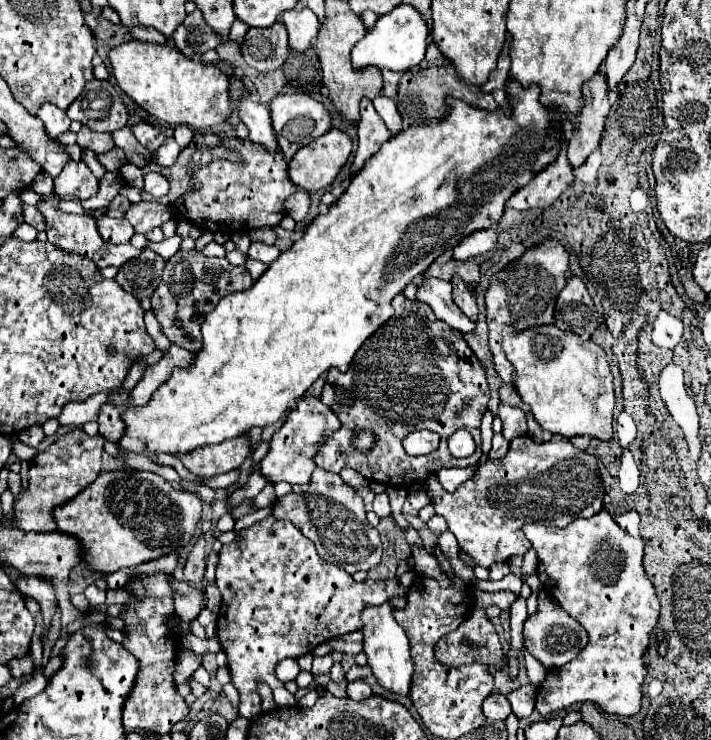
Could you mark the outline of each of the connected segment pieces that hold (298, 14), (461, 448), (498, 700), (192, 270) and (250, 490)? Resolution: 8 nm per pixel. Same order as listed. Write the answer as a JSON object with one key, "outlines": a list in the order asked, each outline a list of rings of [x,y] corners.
{"outlines":[[[[297,6],[297,8],[281,14],[281,20],[287,26],[291,48],[303,52],[305,48],[309,48],[315,42],[317,30],[319,30],[319,18],[313,14],[313,10],[305,8],[305,6]]],[[[459,430],[449,438],[449,450],[455,458],[465,458],[475,452],[475,442],[467,430]]],[[[489,694],[483,702],[483,714],[489,720],[505,720],[511,714],[511,704],[503,694]]],[[[175,252],[163,270],[161,284],[151,296],[153,312],[161,322],[163,334],[177,346],[197,352],[201,348],[201,324],[217,302],[231,292],[251,288],[253,278],[245,266],[233,266],[227,258],[209,258],[203,252]]],[[[255,470],[241,490],[236,490],[233,496],[229,496],[229,502],[231,502],[233,506],[237,506],[237,504],[241,504],[241,502],[247,500],[247,498],[257,496],[266,484],[269,484],[268,479],[263,476],[259,470]]]]}

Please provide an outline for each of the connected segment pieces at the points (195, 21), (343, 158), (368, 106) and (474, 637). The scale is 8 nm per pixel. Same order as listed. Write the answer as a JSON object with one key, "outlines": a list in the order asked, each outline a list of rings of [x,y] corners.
{"outlines":[[[[199,10],[187,14],[183,24],[173,32],[173,42],[177,50],[187,58],[203,54],[207,50],[215,50],[223,44],[221,38],[217,38],[217,34],[213,34],[213,30],[205,26],[203,14]]],[[[333,128],[293,156],[289,162],[289,176],[307,192],[327,188],[349,160],[351,150],[351,136]]],[[[369,98],[361,100],[361,122],[357,124],[357,130],[359,130],[357,132],[359,148],[357,148],[357,156],[353,160],[353,166],[351,166],[353,172],[361,170],[365,160],[369,160],[381,148],[381,144],[391,138],[389,128],[381,120],[381,116],[377,114],[377,110]]],[[[475,608],[471,612],[469,618],[465,618],[461,622],[461,626],[453,632],[449,632],[447,636],[443,636],[437,644],[435,644],[435,658],[437,662],[441,662],[443,666],[447,668],[457,668],[457,666],[463,666],[463,664],[473,664],[473,662],[479,662],[479,664],[495,664],[495,666],[501,666],[501,660],[503,660],[503,650],[501,650],[501,642],[497,638],[497,632],[493,628],[493,624],[487,620],[485,616],[485,610],[481,608]]]]}

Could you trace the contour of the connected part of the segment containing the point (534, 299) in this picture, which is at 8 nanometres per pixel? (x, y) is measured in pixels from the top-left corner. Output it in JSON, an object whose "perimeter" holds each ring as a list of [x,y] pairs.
{"perimeter":[[[547,238],[543,244],[527,248],[521,258],[509,262],[501,272],[497,272],[485,292],[487,306],[487,324],[489,324],[489,348],[493,352],[495,370],[503,382],[513,384],[513,366],[505,358],[501,346],[501,330],[505,324],[525,330],[539,324],[553,324],[553,310],[559,292],[565,286],[565,274],[569,270],[569,252],[565,246],[553,238]]]}

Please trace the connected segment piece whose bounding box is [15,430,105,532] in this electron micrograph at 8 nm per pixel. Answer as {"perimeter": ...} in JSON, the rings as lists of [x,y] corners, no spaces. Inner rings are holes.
{"perimeter":[[[83,430],[67,432],[59,442],[49,446],[49,450],[37,454],[29,464],[29,488],[19,494],[15,502],[15,522],[21,530],[33,532],[55,532],[57,522],[53,520],[53,510],[63,506],[81,490],[85,490],[101,472],[101,454],[103,454],[101,436],[87,436]]]}

